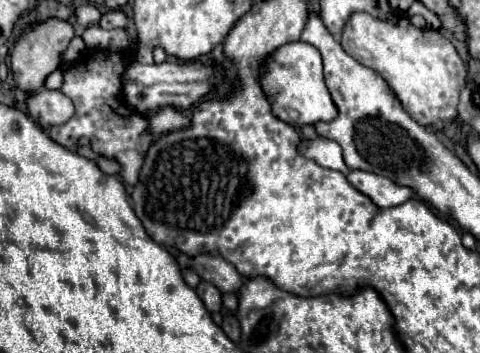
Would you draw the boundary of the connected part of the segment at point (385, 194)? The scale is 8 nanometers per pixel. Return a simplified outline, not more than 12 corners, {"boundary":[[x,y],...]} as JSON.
{"boundary":[[354,169],[346,179],[382,209],[412,197],[370,171]]}

